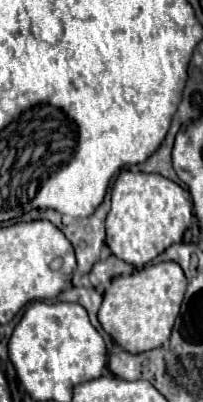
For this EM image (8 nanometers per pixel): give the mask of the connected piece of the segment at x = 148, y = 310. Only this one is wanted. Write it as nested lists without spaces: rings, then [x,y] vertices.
[[[175,261],[149,263],[143,269],[121,275],[111,281],[111,287],[103,295],[103,305],[99,309],[101,327],[115,339],[119,347],[129,353],[143,353],[161,347],[169,341],[175,317],[185,295],[187,277]]]

